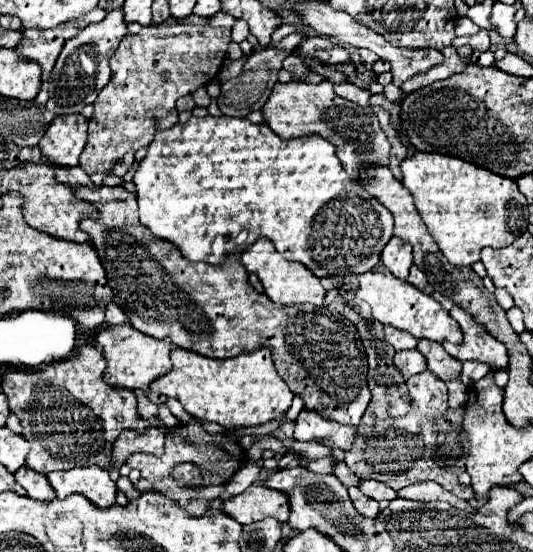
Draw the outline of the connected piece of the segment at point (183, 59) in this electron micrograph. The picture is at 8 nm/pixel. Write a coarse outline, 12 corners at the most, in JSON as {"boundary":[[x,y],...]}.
{"boundary":[[231,29],[125,35],[79,161],[109,171],[219,75]]}

